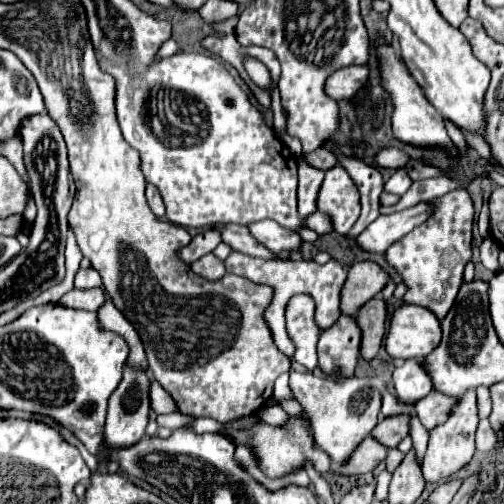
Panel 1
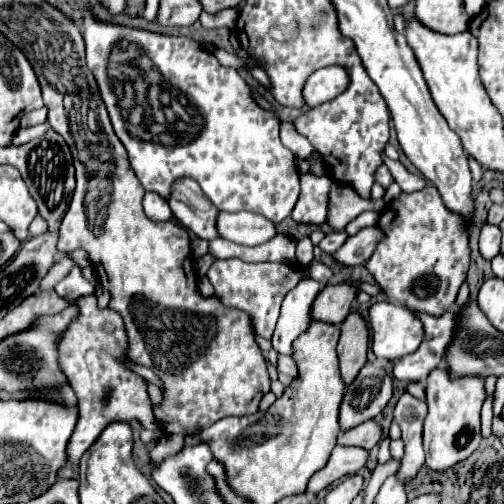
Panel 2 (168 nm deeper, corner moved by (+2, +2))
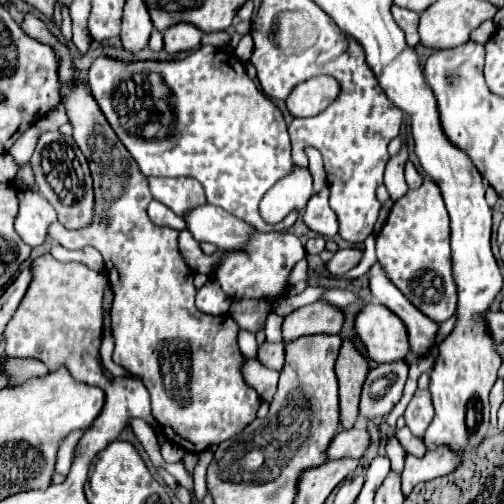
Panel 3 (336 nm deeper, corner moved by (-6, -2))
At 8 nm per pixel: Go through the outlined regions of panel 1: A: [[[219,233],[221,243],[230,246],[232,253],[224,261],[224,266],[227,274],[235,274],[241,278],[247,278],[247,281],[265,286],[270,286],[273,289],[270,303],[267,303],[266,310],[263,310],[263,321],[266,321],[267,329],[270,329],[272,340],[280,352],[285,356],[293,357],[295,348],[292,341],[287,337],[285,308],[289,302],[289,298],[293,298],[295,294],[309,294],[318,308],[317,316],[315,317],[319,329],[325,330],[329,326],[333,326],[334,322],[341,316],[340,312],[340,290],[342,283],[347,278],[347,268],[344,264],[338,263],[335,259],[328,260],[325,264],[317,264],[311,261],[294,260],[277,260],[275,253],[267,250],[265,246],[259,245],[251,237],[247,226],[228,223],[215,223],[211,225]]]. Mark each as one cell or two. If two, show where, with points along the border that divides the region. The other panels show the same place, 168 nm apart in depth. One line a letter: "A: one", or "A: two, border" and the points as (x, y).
A: two, border (233, 251), (265, 259), (274, 259)

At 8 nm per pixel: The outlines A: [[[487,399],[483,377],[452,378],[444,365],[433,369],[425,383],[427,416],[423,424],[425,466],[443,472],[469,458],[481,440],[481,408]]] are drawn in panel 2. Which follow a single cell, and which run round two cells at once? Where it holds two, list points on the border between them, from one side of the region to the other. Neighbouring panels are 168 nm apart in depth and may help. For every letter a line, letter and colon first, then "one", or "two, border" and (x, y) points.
A: one

